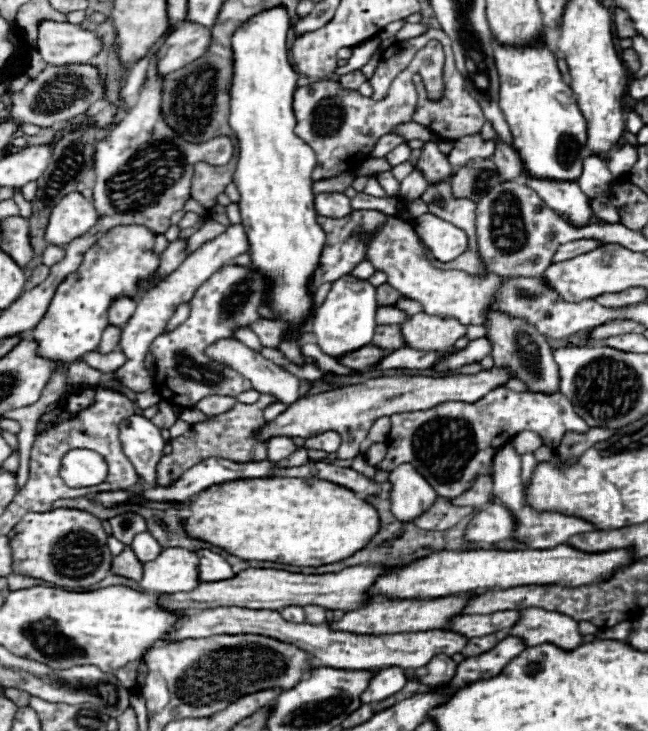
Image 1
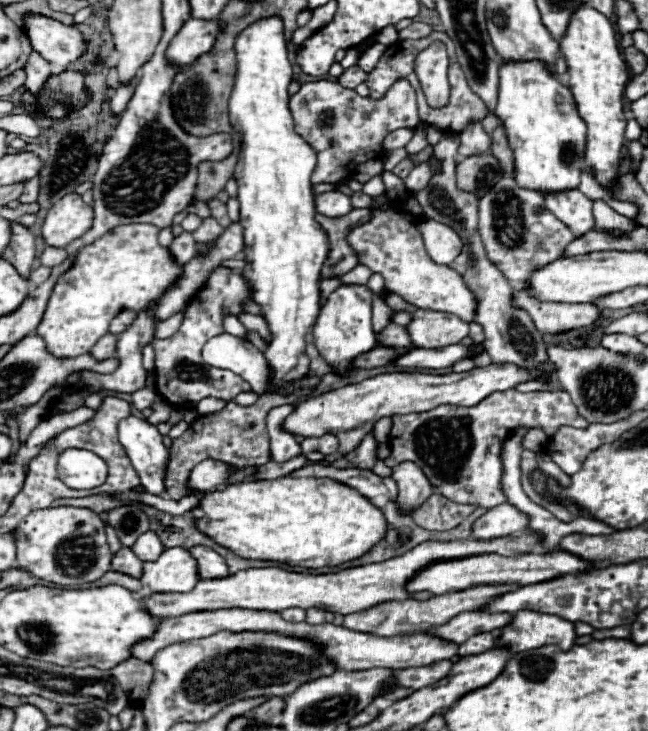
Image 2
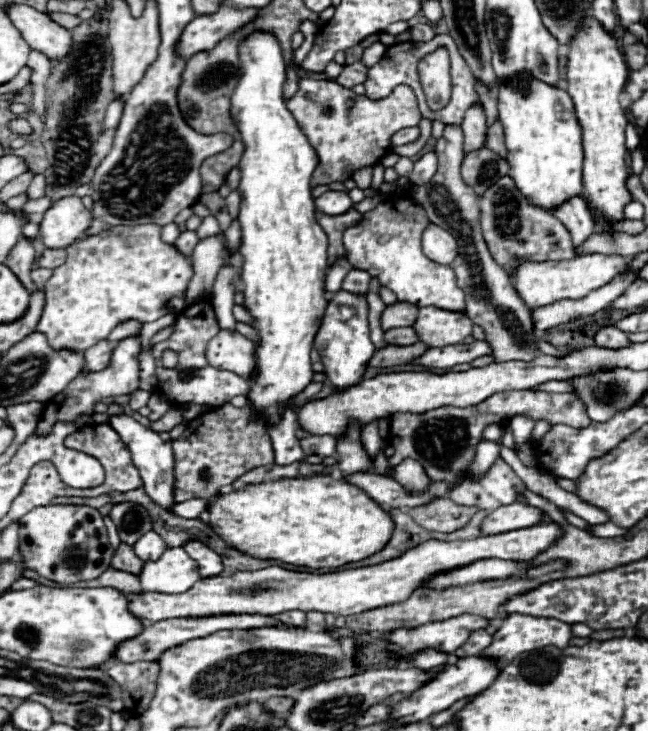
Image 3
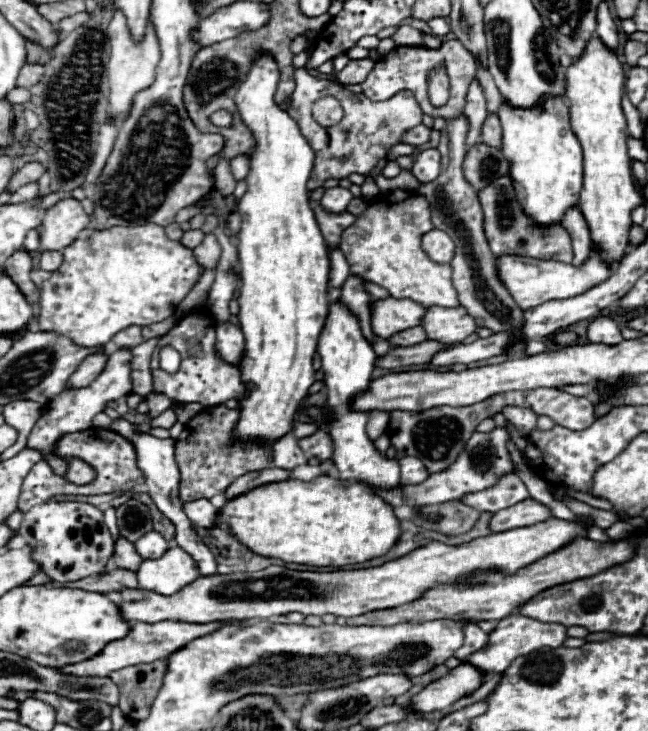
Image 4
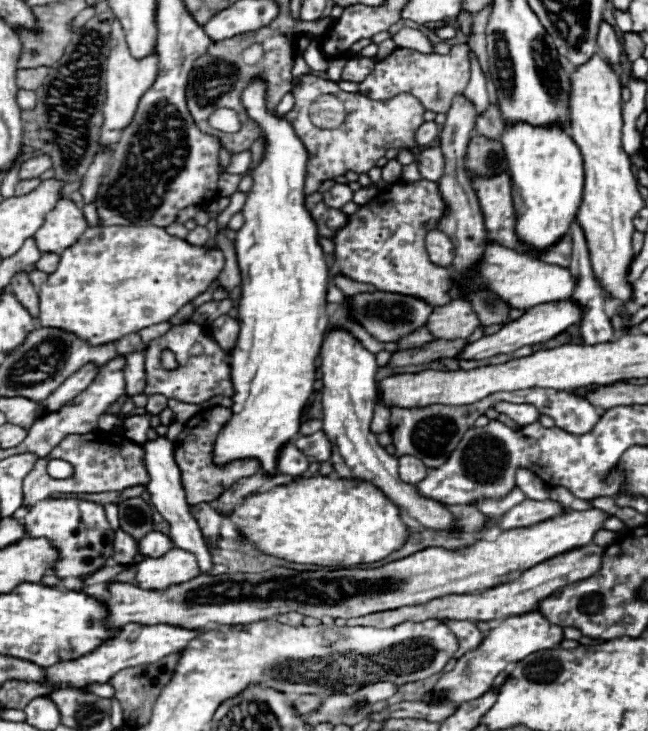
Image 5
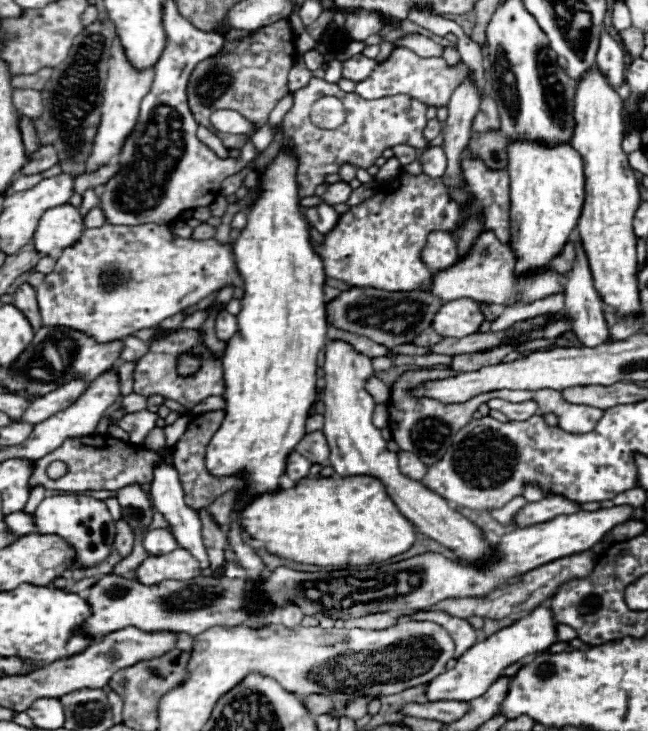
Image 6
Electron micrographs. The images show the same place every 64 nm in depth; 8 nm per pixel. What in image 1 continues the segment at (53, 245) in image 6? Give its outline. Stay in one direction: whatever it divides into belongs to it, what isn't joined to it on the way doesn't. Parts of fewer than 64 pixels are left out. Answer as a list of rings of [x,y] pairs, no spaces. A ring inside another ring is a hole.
[[[70,192],[64,196],[50,214],[46,226],[46,242],[54,246],[64,246],[70,240],[86,234],[96,224],[96,208],[80,192]]]

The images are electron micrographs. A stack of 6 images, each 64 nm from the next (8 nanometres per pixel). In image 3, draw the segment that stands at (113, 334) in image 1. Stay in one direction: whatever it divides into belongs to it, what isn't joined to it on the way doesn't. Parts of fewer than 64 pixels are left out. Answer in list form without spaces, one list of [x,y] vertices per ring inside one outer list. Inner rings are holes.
[[[108,340],[98,342],[94,348],[86,350],[86,368],[82,368],[82,374],[94,374],[100,372],[108,366],[110,356],[112,356],[112,346]]]

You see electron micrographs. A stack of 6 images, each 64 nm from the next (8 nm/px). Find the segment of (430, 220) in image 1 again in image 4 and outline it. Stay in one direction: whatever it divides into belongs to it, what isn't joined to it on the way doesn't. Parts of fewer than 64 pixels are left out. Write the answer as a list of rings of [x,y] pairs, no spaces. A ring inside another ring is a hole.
[[[430,230],[422,236],[422,248],[430,260],[438,264],[450,264],[454,258],[454,242],[442,230]]]

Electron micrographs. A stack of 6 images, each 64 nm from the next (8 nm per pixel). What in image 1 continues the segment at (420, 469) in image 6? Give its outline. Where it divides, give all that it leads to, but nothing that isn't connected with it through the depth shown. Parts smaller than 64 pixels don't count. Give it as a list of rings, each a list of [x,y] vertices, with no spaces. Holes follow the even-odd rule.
[[[400,464],[394,468],[390,472],[390,482],[394,486],[390,494],[392,514],[398,520],[414,520],[430,508],[438,496],[412,464]]]

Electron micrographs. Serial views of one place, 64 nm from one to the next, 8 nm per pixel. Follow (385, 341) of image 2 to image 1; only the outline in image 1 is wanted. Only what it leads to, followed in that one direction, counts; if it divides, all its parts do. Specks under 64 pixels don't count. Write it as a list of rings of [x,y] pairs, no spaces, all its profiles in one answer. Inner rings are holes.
[[[388,324],[388,326],[378,326],[374,340],[370,342],[372,346],[378,346],[382,350],[398,350],[402,346],[406,346],[406,342],[402,340],[402,330],[398,324]]]

